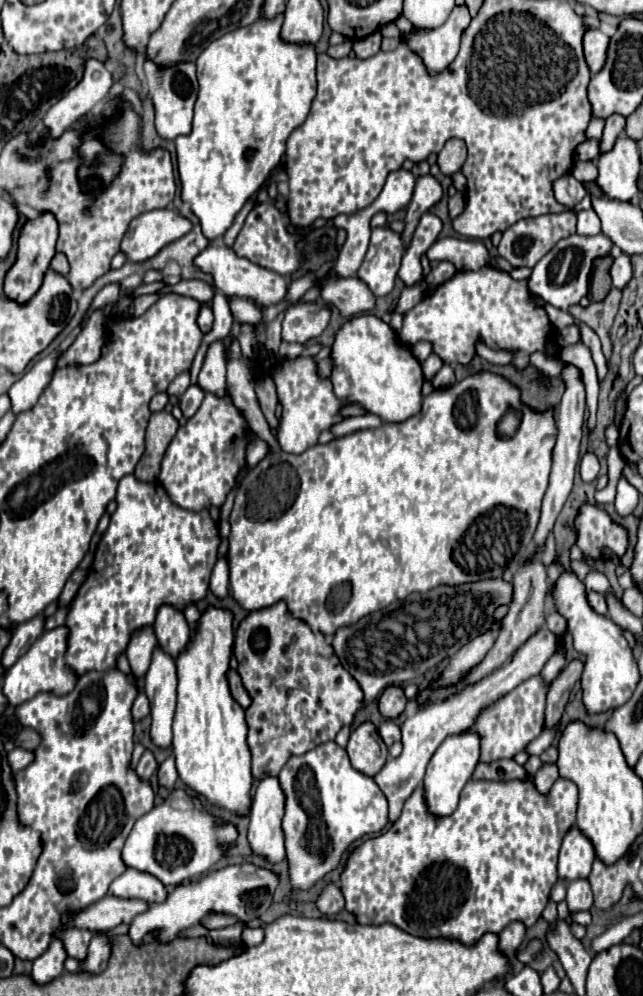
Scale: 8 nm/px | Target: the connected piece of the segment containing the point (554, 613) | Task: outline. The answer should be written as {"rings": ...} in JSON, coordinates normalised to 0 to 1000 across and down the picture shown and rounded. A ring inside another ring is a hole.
{"rings":[[[855,612],[852,614],[852,622],[849,622],[852,631],[862,635],[862,637],[874,637],[880,633],[880,620],[874,616],[868,616],[868,612]]]}

